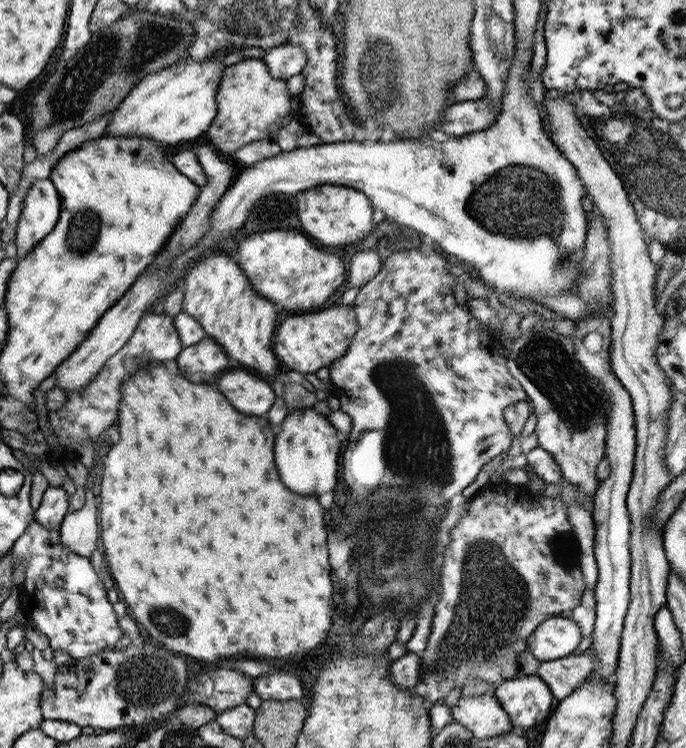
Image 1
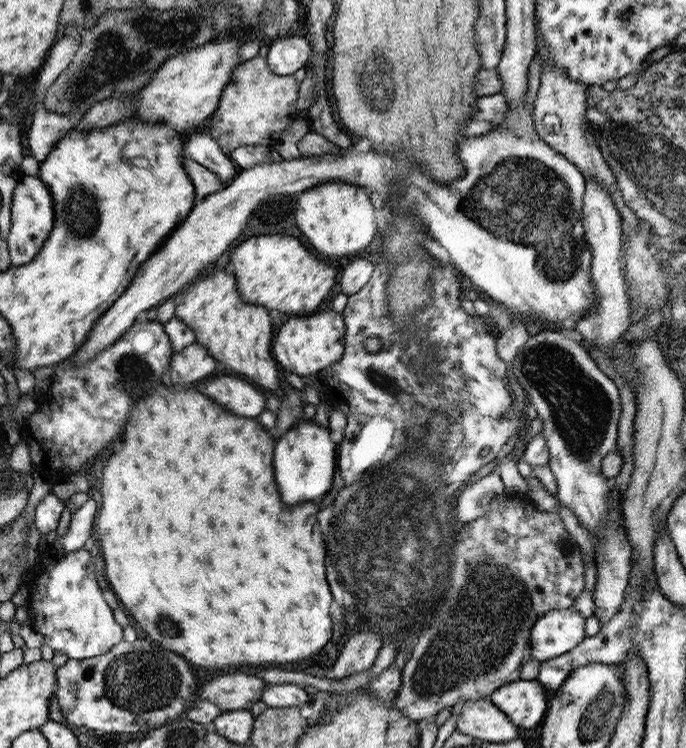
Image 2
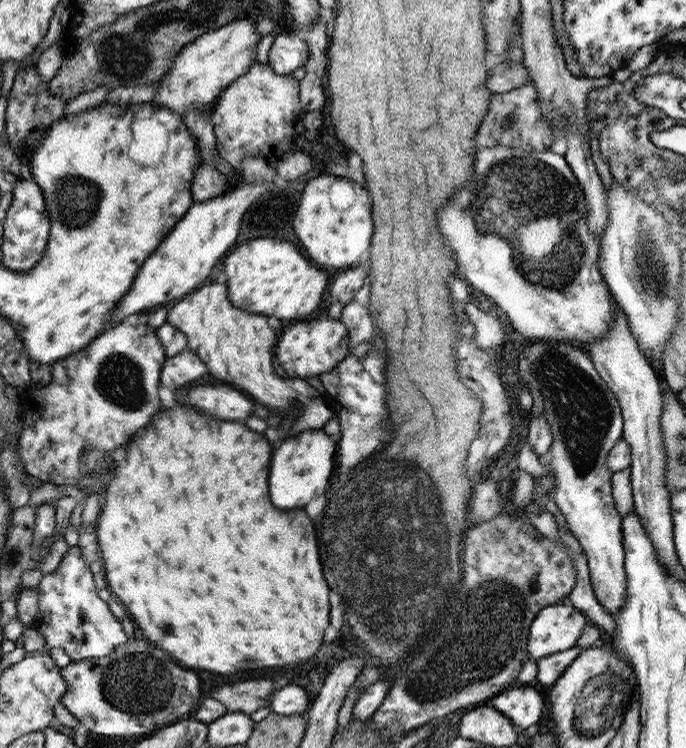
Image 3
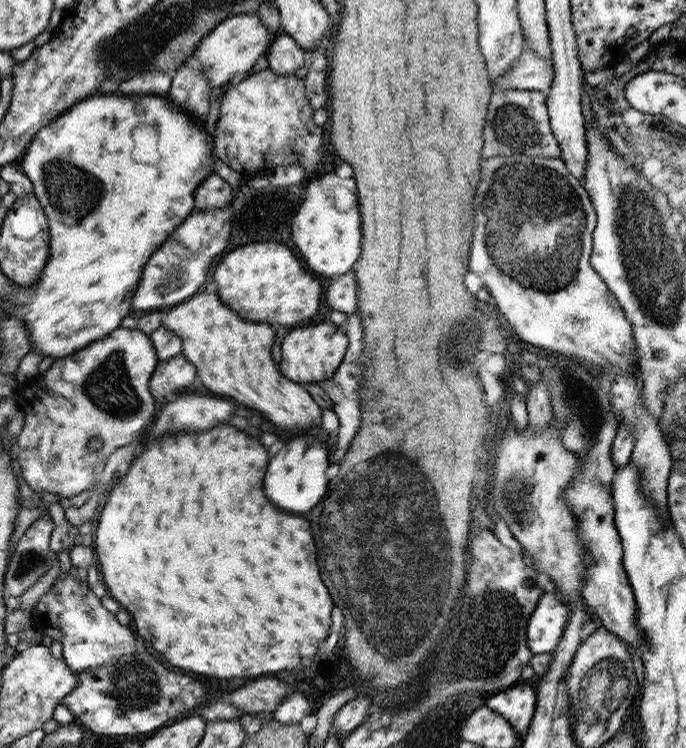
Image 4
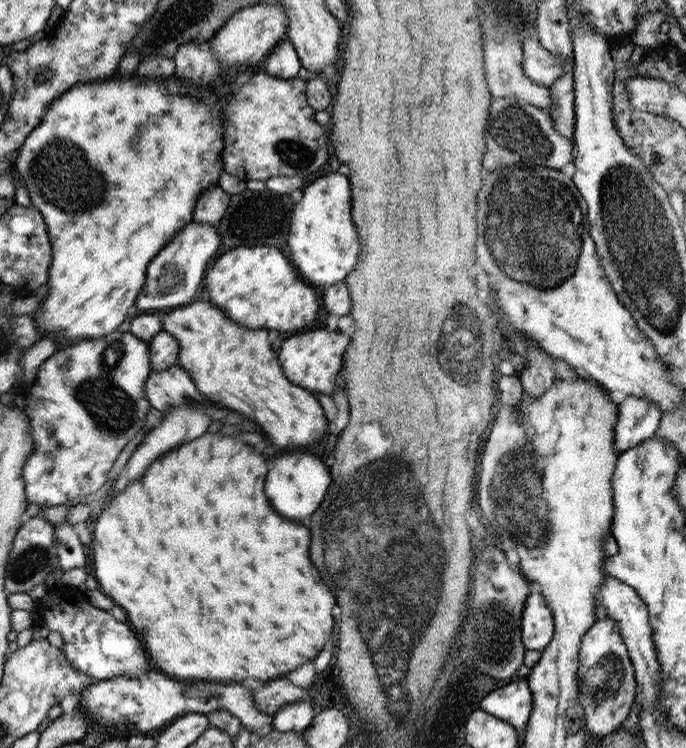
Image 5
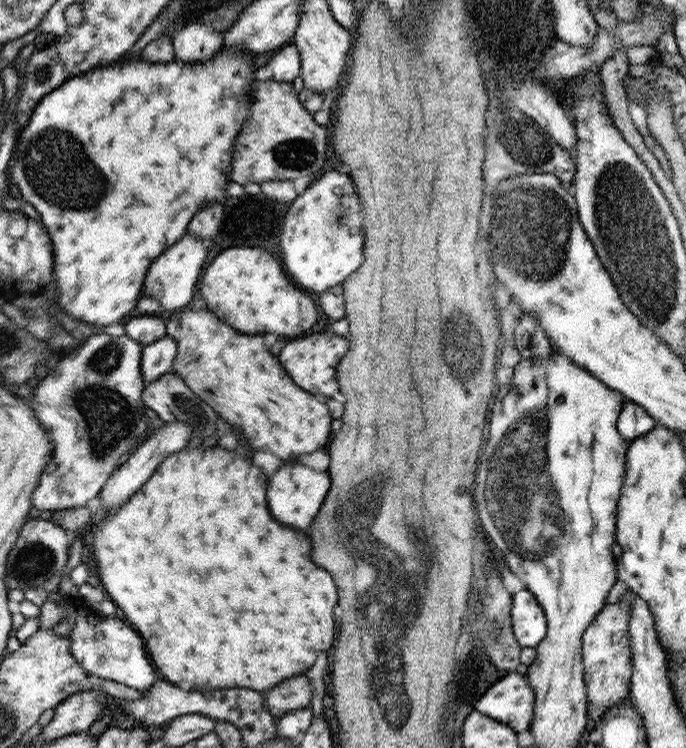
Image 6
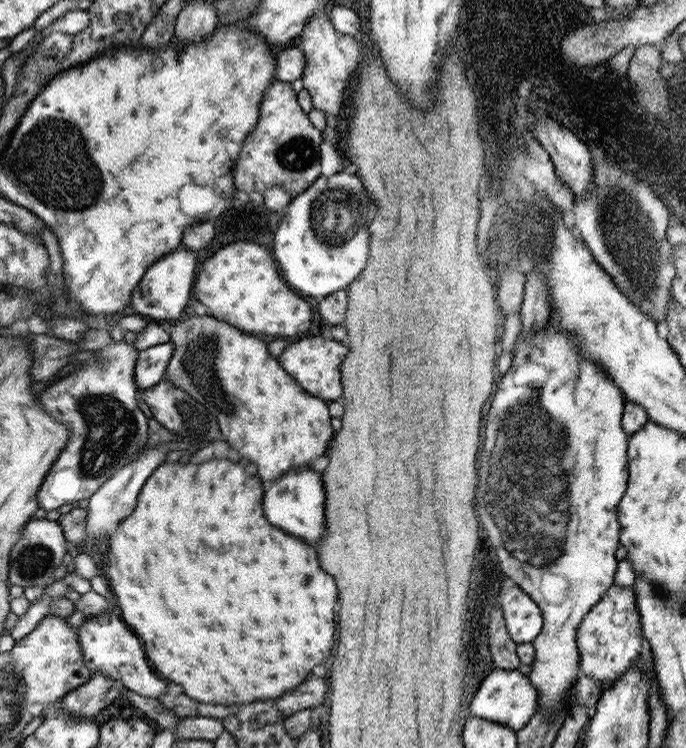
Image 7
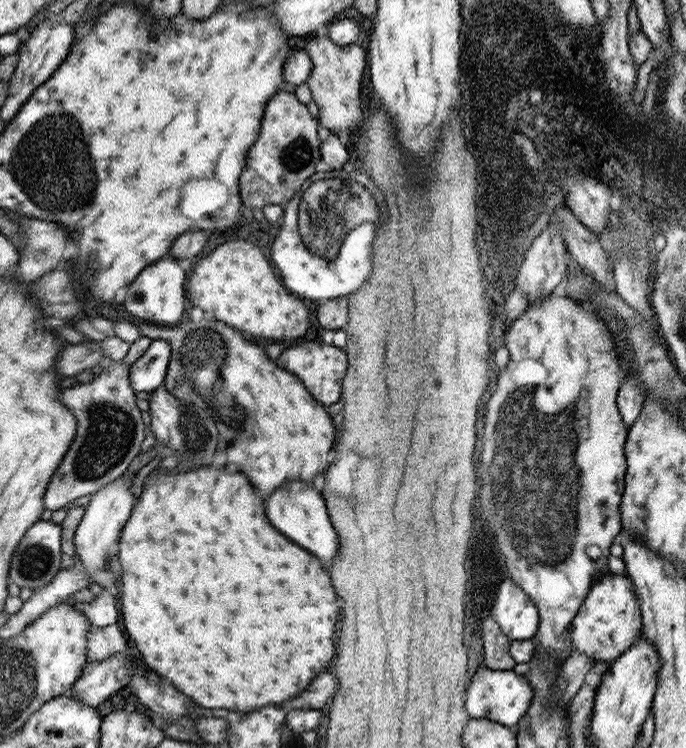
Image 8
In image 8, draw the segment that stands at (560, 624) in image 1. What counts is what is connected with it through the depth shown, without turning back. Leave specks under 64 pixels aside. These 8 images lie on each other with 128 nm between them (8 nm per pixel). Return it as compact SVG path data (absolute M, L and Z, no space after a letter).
M510 577L499 585L491 613L502 633L511 640L532 639L538 631L538 608Z

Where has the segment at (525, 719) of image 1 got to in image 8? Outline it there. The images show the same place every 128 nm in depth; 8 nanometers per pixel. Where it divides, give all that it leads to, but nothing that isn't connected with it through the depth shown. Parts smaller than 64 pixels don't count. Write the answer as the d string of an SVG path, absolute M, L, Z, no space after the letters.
M488 668L476 671L466 689L465 709L472 718L484 718L491 722L514 728L526 714L533 697L533 688L526 675L513 670L491 670Z

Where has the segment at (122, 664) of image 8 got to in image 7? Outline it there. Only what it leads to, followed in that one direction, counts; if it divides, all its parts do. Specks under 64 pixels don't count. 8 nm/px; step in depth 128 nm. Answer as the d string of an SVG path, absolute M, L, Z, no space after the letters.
M93 674L85 685L70 691L60 701L60 708L63 710L61 713L80 718L96 717L102 708L116 700L116 696L124 691L124 688L121 680L104 674Z

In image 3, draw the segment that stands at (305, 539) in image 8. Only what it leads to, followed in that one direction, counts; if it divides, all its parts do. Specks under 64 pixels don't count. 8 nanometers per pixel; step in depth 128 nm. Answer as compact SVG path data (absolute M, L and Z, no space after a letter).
M322 429L294 434L288 442L274 450L274 466L270 466L270 494L282 508L302 508L324 492L328 481L336 477L337 443Z

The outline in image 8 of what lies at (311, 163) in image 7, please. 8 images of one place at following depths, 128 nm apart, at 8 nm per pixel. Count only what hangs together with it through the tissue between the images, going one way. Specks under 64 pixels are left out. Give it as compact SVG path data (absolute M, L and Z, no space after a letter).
M279 90L266 104L258 146L250 150L250 164L241 177L242 202L251 210L269 204L285 204L315 174L321 162L322 143L318 139L319 121L308 112L295 93Z

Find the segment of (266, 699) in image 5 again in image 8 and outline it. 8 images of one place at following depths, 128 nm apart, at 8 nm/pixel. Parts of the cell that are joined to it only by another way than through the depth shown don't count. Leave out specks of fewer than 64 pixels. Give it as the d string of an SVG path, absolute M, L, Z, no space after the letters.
M326 672L326 674L320 674L318 678L314 678L312 682L310 682L310 686L298 696L298 698L294 698L294 700L290 700L286 706L292 709L300 709L300 710L318 710L318 708L322 708L330 698L335 695L337 691L337 678L336 674L332 672Z

